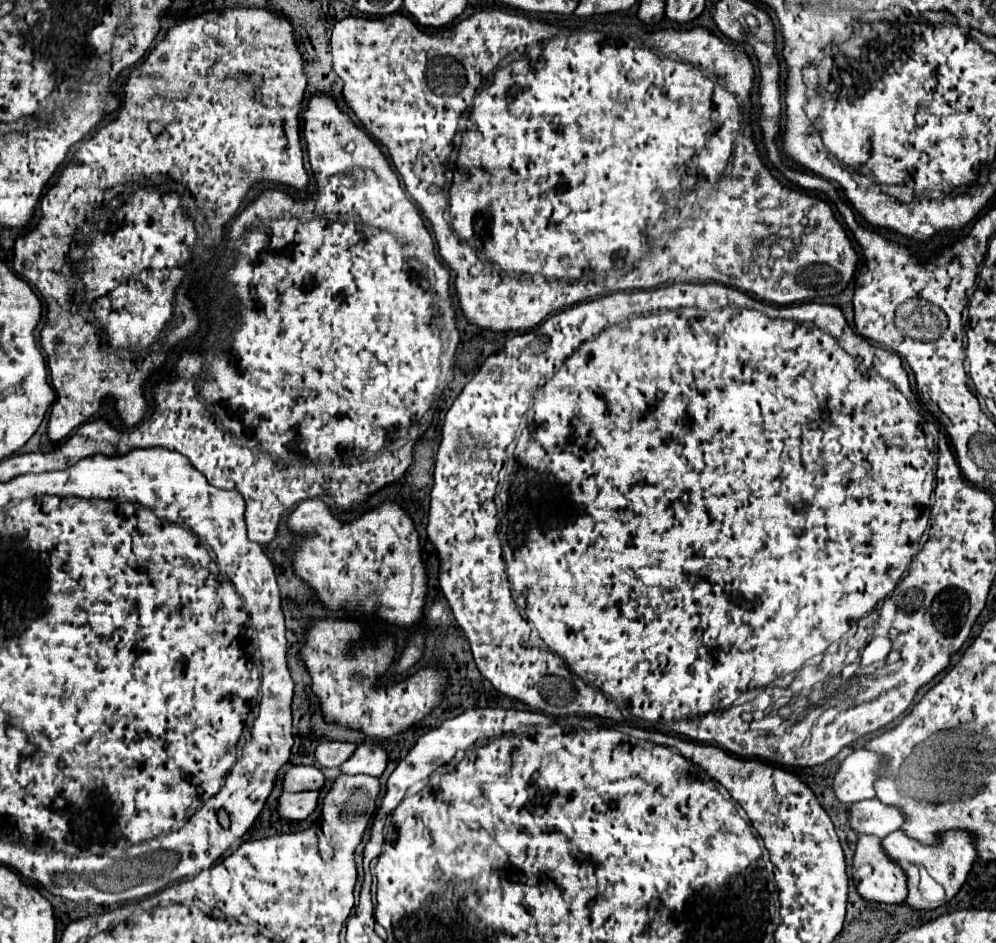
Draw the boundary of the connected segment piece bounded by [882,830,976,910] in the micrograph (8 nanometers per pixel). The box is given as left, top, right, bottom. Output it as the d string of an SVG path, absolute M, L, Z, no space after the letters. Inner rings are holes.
M896 830L896 832L890 832L890 836L886 836L882 840L882 848L890 858L894 858L904 868L904 872L908 876L906 904L914 910L936 908L934 904L926 902L920 894L920 868L926 868L928 874L932 874L932 878L944 886L946 900L950 900L964 884L964 880L972 868L972 862L976 858L974 836L970 836L970 832L942 832L942 840L938 840L938 844L918 844L918 840L910 840L910 836L906 836L906 832Z

